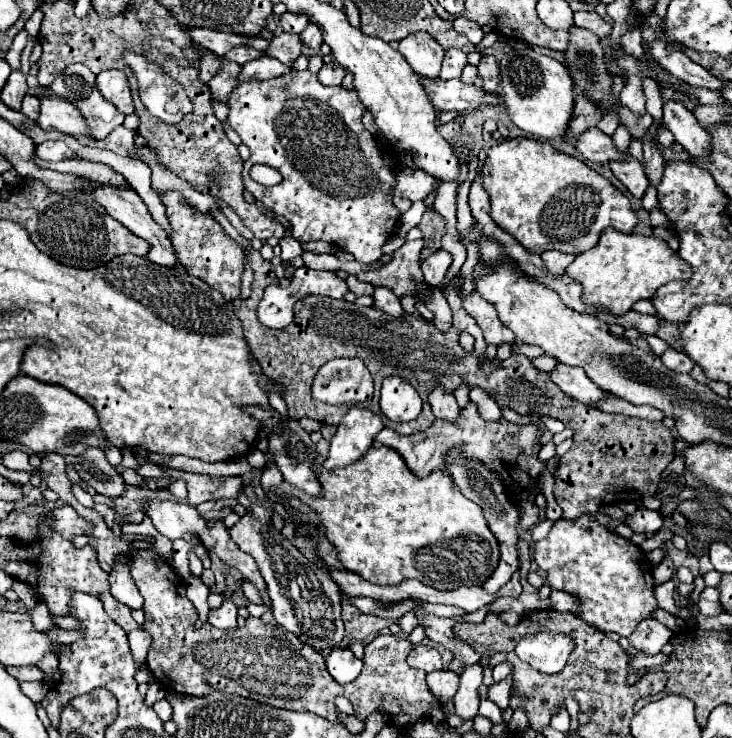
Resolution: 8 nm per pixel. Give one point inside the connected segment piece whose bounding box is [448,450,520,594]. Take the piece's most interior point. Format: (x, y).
(475, 482)

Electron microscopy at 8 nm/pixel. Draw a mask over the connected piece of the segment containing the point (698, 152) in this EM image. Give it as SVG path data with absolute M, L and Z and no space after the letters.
M664 104L664 126L692 158L702 158L712 152L712 136L682 104Z

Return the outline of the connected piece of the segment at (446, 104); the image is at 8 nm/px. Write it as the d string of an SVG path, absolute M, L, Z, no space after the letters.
M424 78L422 80L424 90L428 92L432 104L436 110L440 112L448 112L448 110L474 110L480 106L496 106L498 94L494 92L486 92L484 88L478 88L474 84L464 84L462 80L430 80Z

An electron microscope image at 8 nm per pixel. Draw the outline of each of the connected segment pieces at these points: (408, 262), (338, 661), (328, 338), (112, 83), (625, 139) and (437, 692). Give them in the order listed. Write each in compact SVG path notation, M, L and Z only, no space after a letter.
M424 240L406 242L398 248L392 260L378 270L360 272L356 278L360 282L368 282L372 286L390 288L398 298L412 296L414 300L426 302L430 296L430 288L422 278L420 270L420 252L424 248Z
M334 648L326 656L326 670L338 684L348 684L360 674L362 660L358 660L348 648Z
M258 250L250 254L250 266L254 268L252 296L248 300L234 300L232 308L236 318L242 324L244 338L248 342L250 352L260 362L264 374L282 384L282 400L286 402L288 414L294 420L302 416L314 418L322 424L338 426L348 406L328 406L320 404L310 396L310 386L316 378L316 372L332 358L360 358L368 364L376 380L376 396L368 404L368 408L380 414L380 384L382 376L398 374L408 380L414 388L418 388L420 398L424 400L424 408L420 418L412 422L390 422L384 420L384 426L396 430L402 436L424 432L432 422L432 410L428 408L428 392L442 382L448 392L454 392L460 384L480 386L490 396L496 398L500 406L510 406L518 414L536 414L552 416L562 420L566 428L574 430L572 448L560 458L558 480L554 484L554 496L560 508L564 510L564 518L574 520L584 514L596 514L604 504L612 502L638 502L656 494L660 486L660 472L674 460L674 436L662 422L652 420L636 420L622 414L606 414L590 408L586 404L578 404L556 384L552 384L548 372L540 372L532 366L532 360L526 356L510 356L504 362L496 360L476 360L474 354L466 354L458 344L460 334L456 328L450 332L440 332L432 322L424 318L414 318L410 314L404 320L388 320L384 312L378 308L362 308L354 302L344 300L328 300L322 296L306 296L298 300L294 306L294 320L288 328L268 330L258 322L256 308L264 296L264 288L270 284L278 284L278 278L272 270L272 264L260 256Z
M104 70L96 76L96 86L102 92L106 100L110 100L122 114L132 114L134 104L132 104L132 94L130 94L130 84L124 72L120 70Z
M618 128L612 136L612 142L616 146L618 152L626 152L628 150L628 144L630 144L630 136L628 136L628 130L626 128Z
M440 670L440 672L428 672L426 674L426 686L430 688L430 692L440 702L448 702L448 700L454 698L454 694L458 690L458 680L460 680L460 676L450 672L450 670Z

